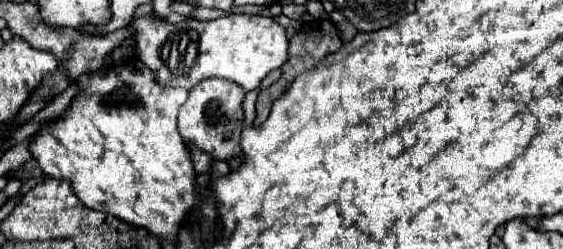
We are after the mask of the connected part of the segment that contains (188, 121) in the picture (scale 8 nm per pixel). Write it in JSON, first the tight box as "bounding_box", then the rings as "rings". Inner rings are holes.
{"bounding_box":[178,79,244,161],"rings":[[[206,79],[196,85],[186,103],[178,113],[178,131],[184,141],[192,143],[196,149],[208,153],[212,159],[228,161],[240,155],[240,131],[242,131],[242,99],[244,89],[226,79]]]}

